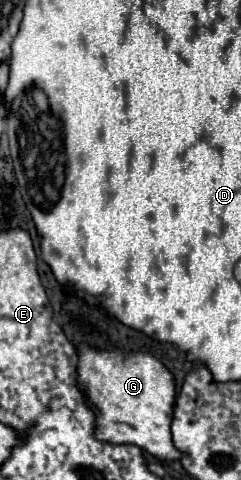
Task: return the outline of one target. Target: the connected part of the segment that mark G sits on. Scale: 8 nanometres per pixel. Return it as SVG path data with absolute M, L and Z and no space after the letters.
M81 346L77 382L87 394L87 402L95 412L99 440L113 444L135 444L151 456L173 462L185 454L171 442L171 422L175 404L175 378L151 354L123 356L119 350L95 350Z

